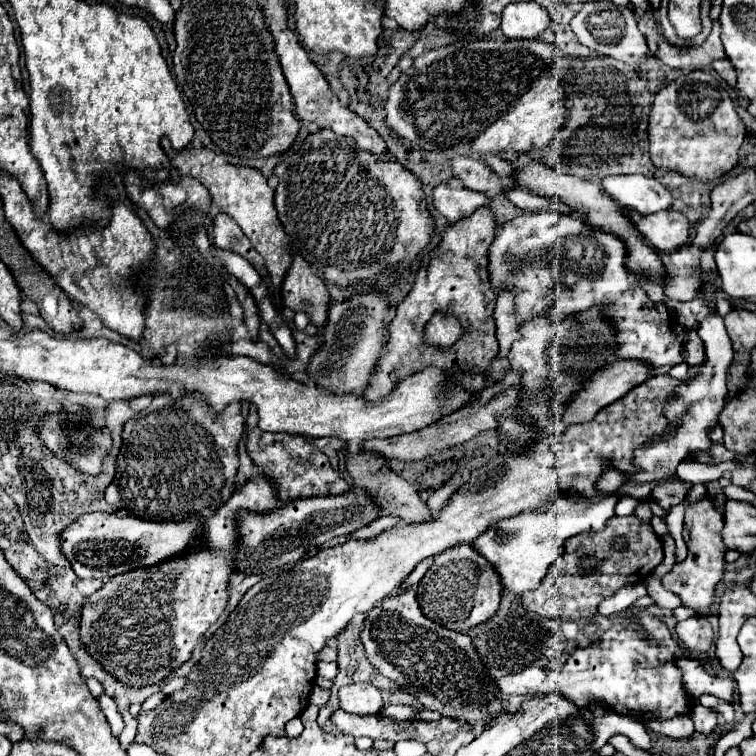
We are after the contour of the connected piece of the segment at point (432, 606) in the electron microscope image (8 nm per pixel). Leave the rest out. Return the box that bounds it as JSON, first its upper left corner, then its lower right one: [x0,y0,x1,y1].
[417,543,501,631]

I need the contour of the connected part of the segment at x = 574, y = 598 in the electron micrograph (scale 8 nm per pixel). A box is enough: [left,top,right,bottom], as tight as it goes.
[523,517,663,621]

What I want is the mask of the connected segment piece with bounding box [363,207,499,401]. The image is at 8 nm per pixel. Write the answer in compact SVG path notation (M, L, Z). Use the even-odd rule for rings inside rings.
M489 207L477 209L473 215L447 227L441 245L431 253L431 257L425 257L423 267L415 277L413 289L397 307L397 315L389 325L389 341L383 347L383 353L377 361L369 387L363 393L365 399L369 401L383 399L395 387L397 381L425 367L463 369L463 371L449 371L449 375L455 375L461 381L461 385L465 385L469 391L481 391L481 387L485 387L481 375L485 375L485 371L491 369L491 359L499 353L499 345L495 339L497 327L493 323L493 303L497 295L493 295L491 291L487 271L487 255L493 237L495 237L495 219ZM435 313L451 315L461 323L465 333L461 341L453 343L453 347L435 347L423 343L425 325Z

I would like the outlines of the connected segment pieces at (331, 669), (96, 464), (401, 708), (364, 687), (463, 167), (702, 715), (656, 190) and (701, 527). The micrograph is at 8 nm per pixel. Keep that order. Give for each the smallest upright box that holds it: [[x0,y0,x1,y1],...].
[[317,661,339,679],[37,411,113,475],[381,705,419,719],[339,683,383,715],[451,155,515,195],[693,703,717,735],[601,175,673,215],[661,497,725,609]]

